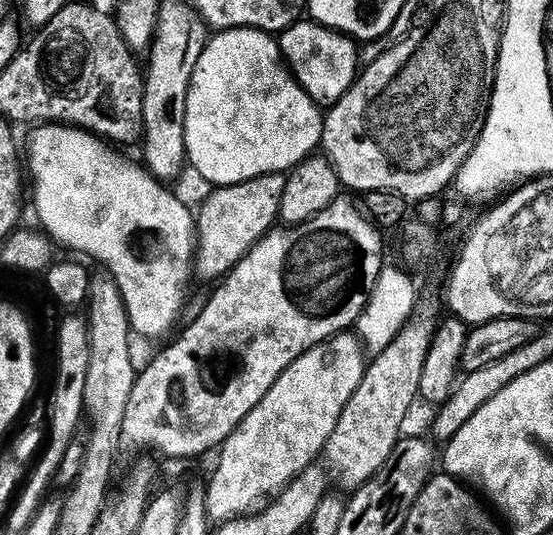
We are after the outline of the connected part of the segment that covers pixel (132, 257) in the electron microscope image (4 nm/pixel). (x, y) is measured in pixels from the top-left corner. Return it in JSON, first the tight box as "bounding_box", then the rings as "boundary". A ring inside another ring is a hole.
{"bounding_box":[27,123,199,337],"boundary":[[[41,123],[38,124],[34,129],[37,130],[35,130],[34,133],[31,134],[29,137],[29,165],[27,161],[27,169],[28,172],[29,169],[31,172],[33,172],[33,209],[35,212],[37,212],[38,219],[41,220],[42,226],[40,225],[40,228],[44,230],[44,232],[48,234],[48,236],[52,238],[52,240],[56,242],[58,246],[60,246],[59,244],[66,245],[67,248],[74,249],[74,251],[77,253],[86,253],[87,256],[101,262],[99,264],[101,264],[104,267],[104,270],[108,271],[112,275],[114,283],[116,283],[116,285],[118,286],[120,295],[122,297],[122,301],[124,303],[124,307],[126,309],[126,315],[129,319],[130,330],[134,334],[139,333],[145,337],[159,337],[165,334],[173,325],[176,326],[176,323],[180,320],[180,316],[184,312],[184,309],[186,308],[187,298],[191,291],[191,288],[189,289],[189,283],[191,279],[193,280],[193,274],[195,271],[195,250],[199,244],[199,234],[197,231],[197,222],[195,220],[194,210],[192,208],[189,210],[188,207],[185,206],[184,203],[181,202],[180,199],[177,198],[176,195],[173,194],[171,190],[169,190],[169,187],[166,187],[164,184],[162,184],[162,182],[158,180],[158,178],[154,177],[153,174],[150,173],[149,170],[145,168],[144,164],[137,162],[136,165],[135,162],[128,161],[128,159],[125,157],[120,157],[120,155],[117,154],[115,150],[108,149],[108,147],[109,148],[113,147],[110,147],[108,144],[106,144],[106,142],[102,140],[102,138],[90,133],[88,129],[79,129],[75,125],[67,125],[64,123]]]}

